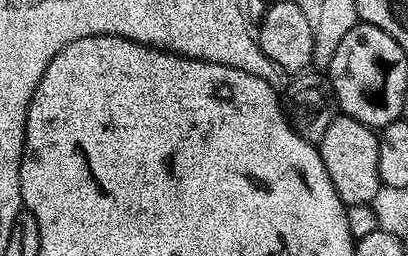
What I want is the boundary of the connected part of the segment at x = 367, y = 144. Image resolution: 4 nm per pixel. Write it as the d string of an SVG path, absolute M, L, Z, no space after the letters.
M337 113L326 133L322 133L318 150L326 173L330 173L330 185L334 185L334 193L338 193L345 207L377 202L376 194L382 191L382 184L378 173L378 135L373 128L354 117Z

